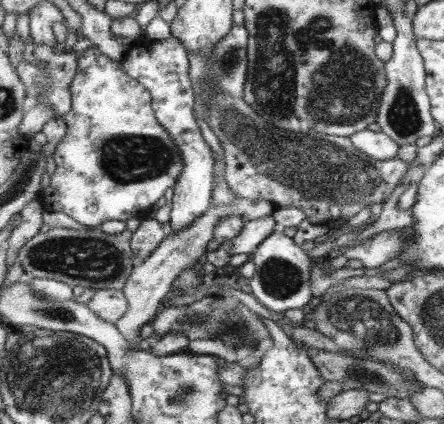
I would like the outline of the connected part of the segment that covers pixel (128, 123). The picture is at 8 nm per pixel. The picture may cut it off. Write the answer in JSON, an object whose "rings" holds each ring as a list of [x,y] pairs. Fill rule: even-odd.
{"rings":[[[95,46],[89,47],[78,62],[78,69],[70,83],[72,109],[62,116],[66,122],[66,135],[54,151],[56,170],[50,177],[50,188],[39,199],[43,209],[63,211],[88,226],[98,227],[104,221],[126,221],[137,217],[136,213],[148,211],[164,191],[174,188],[185,169],[181,149],[174,143],[170,133],[154,115],[153,96],[150,91],[128,75],[121,62],[111,60]]]}

